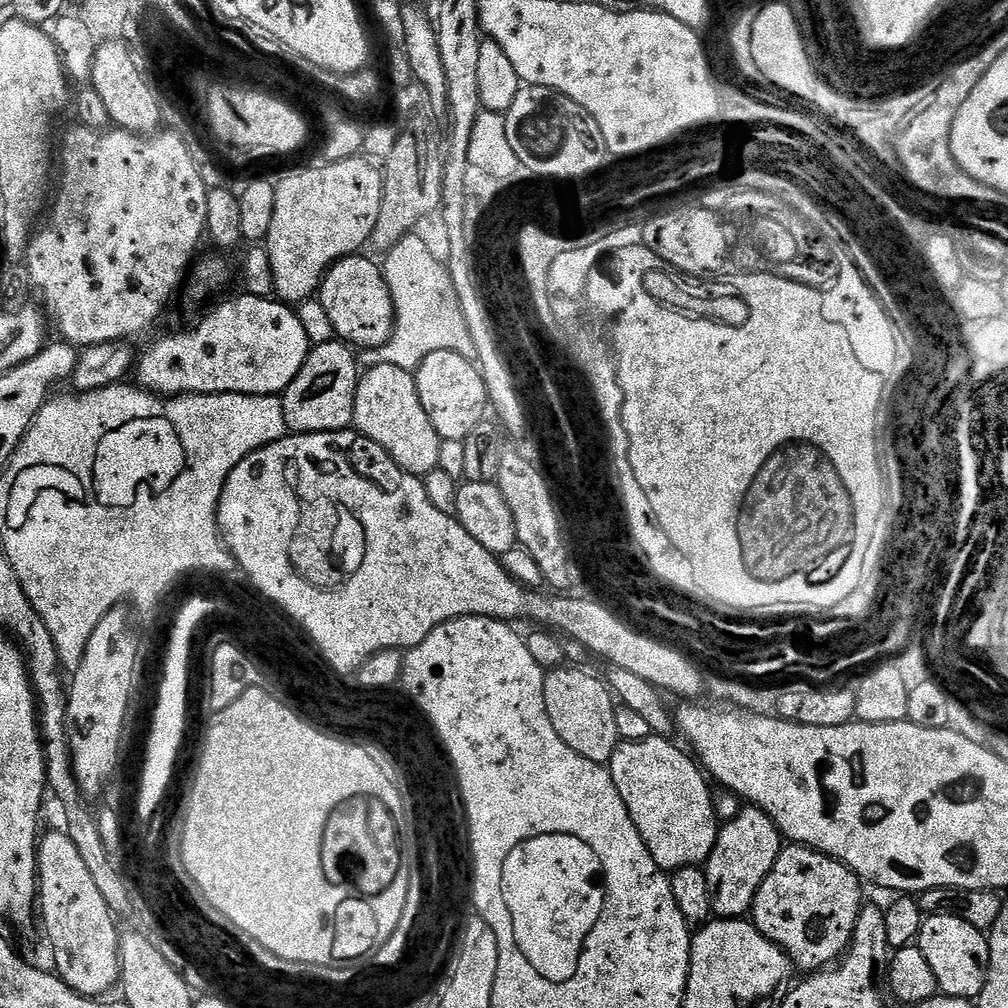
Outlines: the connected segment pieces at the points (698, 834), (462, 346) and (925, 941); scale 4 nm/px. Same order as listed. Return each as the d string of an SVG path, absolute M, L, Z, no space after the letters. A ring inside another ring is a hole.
M657 735L648 736L642 742L623 741L614 750L612 760L606 766L614 778L614 786L618 786L618 794L622 794L622 802L626 802L626 810L630 810L634 826L638 826L638 834L642 834L642 842L646 842L646 850L650 850L650 858L654 858L660 869L669 874L680 868L707 864L708 856L716 845L718 831L716 807L712 801L714 792L708 789L709 777L683 747L680 749L670 741Z
M413 234L388 249L384 258L382 271L396 307L396 329L388 343L363 353L363 363L368 366L393 364L415 373L418 365L436 350L454 350L463 356L475 357L474 341L466 326L462 306L452 288L447 267L438 262L433 245L422 242Z
M929 915L920 927L918 947L926 962L934 969L940 992L945 996L975 1001L984 993L990 962L990 946L985 933L978 931L970 922L953 916Z

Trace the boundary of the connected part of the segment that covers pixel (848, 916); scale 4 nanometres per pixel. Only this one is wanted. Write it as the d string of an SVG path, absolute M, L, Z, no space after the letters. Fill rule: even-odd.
M803 846L781 847L780 857L774 862L774 870L766 874L762 886L752 903L750 919L757 930L771 944L777 944L791 958L801 973L811 974L836 963L848 950L852 931L862 907L860 900L862 881L842 862L831 860L826 854Z

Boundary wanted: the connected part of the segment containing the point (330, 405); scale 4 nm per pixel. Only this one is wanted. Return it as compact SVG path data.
M339 338L317 343L309 352L302 370L298 370L298 378L294 378L294 382L290 382L282 394L286 422L293 433L342 432L353 423L356 387L360 384L362 375L355 354L357 355Z

